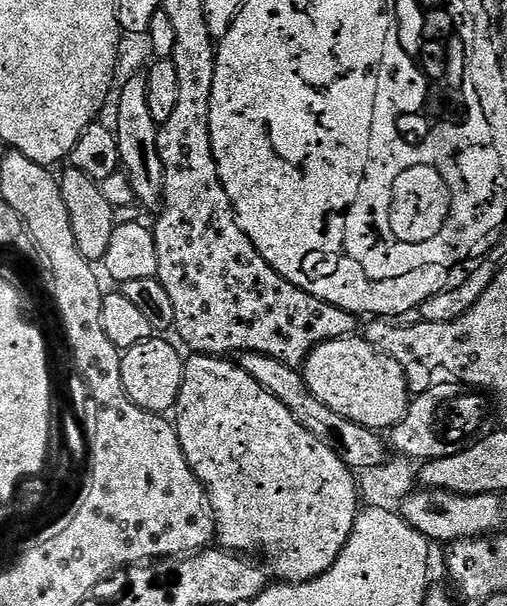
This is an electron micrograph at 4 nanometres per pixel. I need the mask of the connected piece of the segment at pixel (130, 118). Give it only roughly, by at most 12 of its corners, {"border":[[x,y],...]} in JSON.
{"border":[[147,77],[119,87],[120,165],[137,203],[164,201]]}

